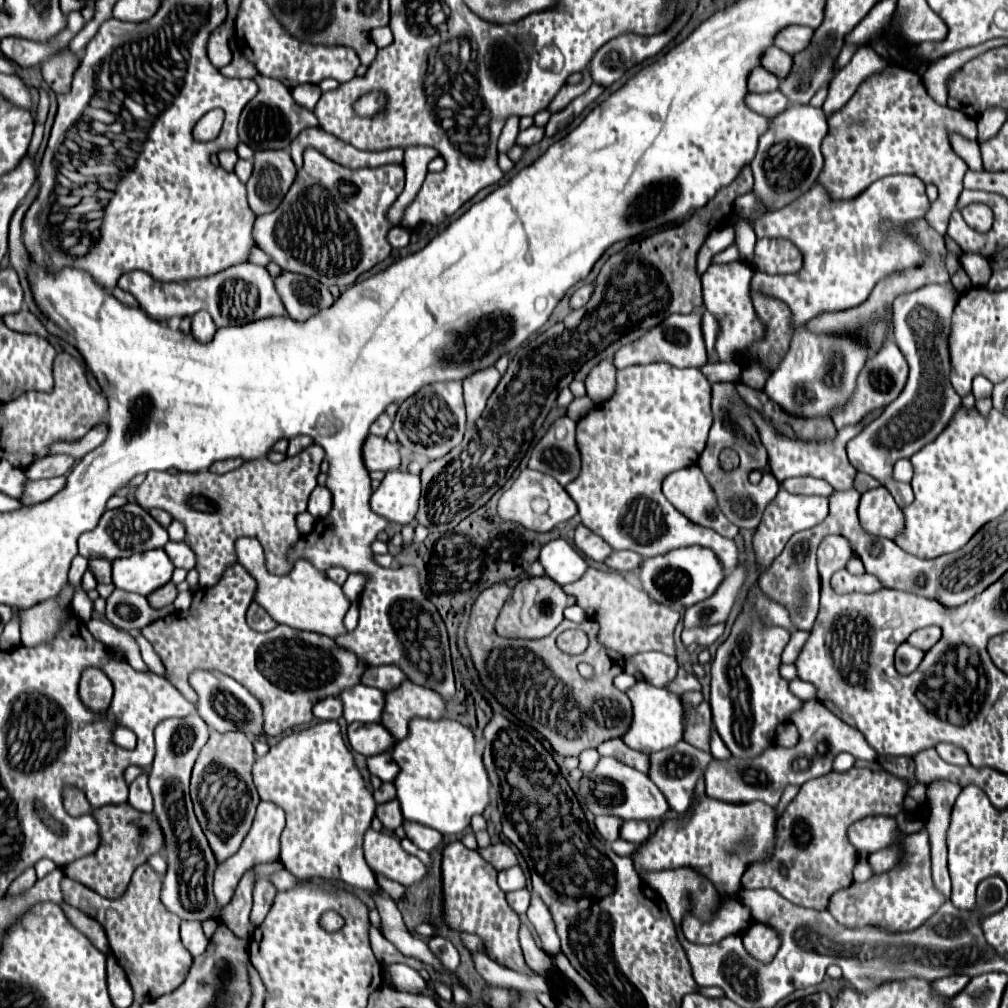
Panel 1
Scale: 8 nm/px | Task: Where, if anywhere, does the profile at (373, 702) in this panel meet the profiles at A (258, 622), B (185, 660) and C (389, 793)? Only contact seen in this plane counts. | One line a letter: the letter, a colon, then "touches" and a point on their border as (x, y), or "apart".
A: apart
B: touches (348, 689)
C: apart

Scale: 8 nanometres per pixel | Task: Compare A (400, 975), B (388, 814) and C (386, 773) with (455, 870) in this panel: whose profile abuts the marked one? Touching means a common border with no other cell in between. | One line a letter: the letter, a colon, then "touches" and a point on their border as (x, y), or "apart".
A: apart
B: apart
C: apart

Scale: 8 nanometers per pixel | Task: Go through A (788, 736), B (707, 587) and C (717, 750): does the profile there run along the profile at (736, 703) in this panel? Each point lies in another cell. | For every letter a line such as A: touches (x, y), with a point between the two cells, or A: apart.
A: touches (778, 729)
B: apart
C: touches (723, 742)

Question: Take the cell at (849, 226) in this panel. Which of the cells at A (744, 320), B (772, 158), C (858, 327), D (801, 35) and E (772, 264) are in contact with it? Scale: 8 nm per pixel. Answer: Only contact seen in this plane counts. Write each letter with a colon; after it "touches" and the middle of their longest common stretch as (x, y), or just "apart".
A: touches (751, 282)
B: touches (786, 205)
C: touches (886, 277)
D: apart
E: touches (797, 249)

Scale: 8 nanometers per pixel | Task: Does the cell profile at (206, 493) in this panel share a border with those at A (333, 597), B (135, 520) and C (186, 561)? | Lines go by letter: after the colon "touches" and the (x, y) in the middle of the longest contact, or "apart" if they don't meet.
A: touches (264, 556)
B: touches (140, 505)
C: touches (193, 551)

